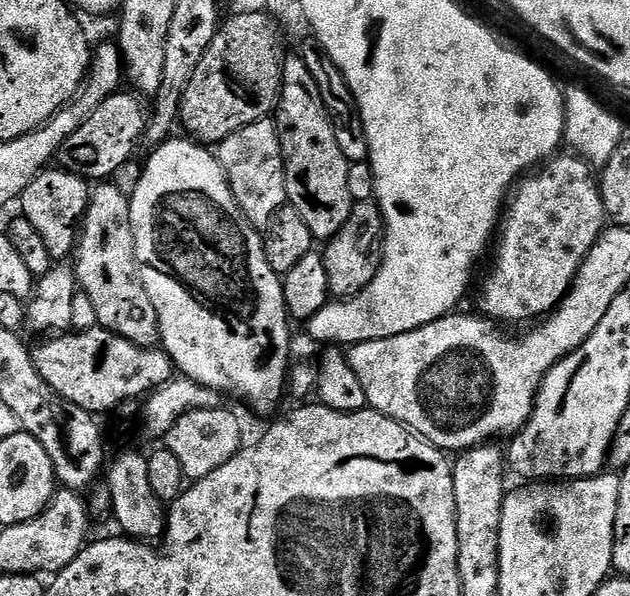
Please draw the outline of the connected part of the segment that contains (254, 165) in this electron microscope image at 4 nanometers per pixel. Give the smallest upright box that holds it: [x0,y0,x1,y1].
[215,120,287,230]

